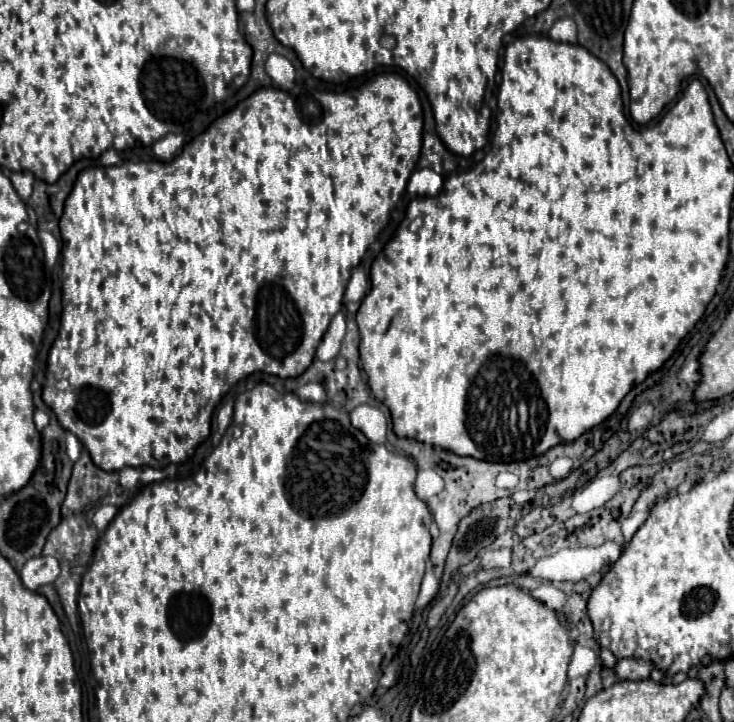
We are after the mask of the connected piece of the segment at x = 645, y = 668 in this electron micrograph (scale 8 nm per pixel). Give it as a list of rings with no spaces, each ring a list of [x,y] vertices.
[[[621,659],[617,661],[617,665],[613,667],[617,681],[641,681],[647,679],[649,673],[653,671],[653,665],[649,661],[641,661],[641,659]]]

